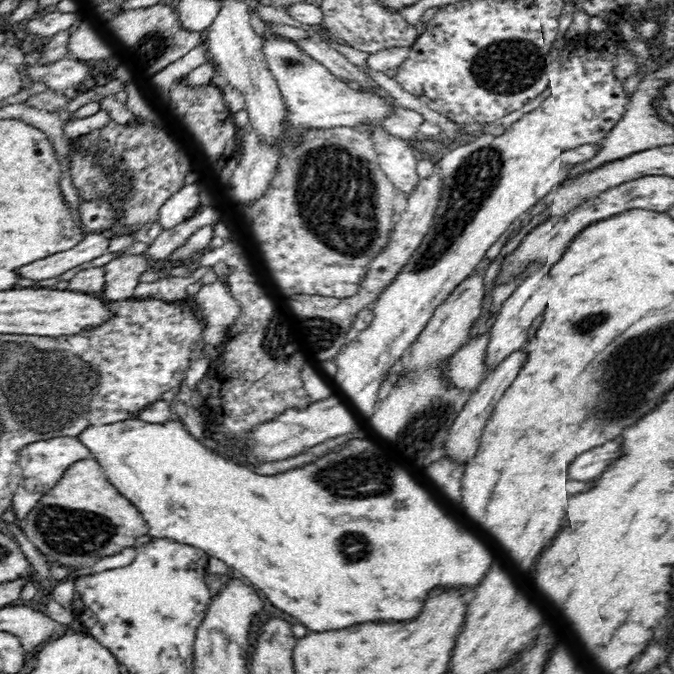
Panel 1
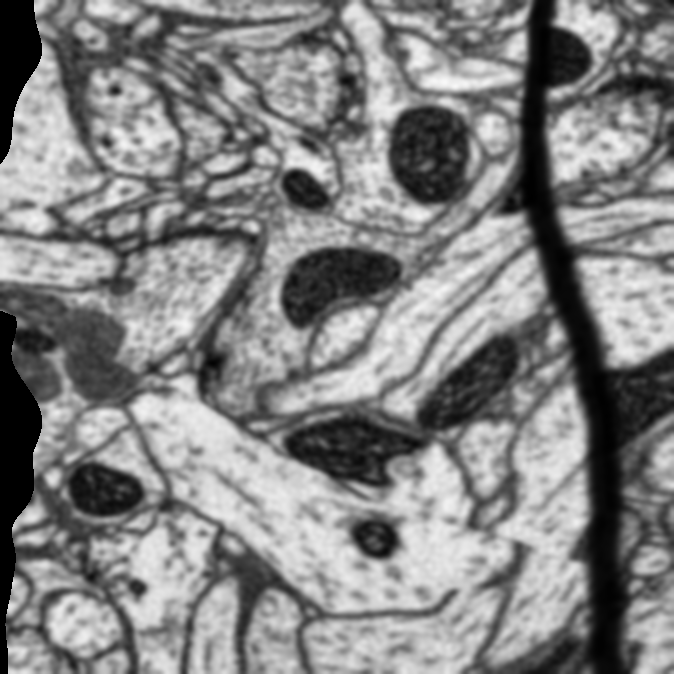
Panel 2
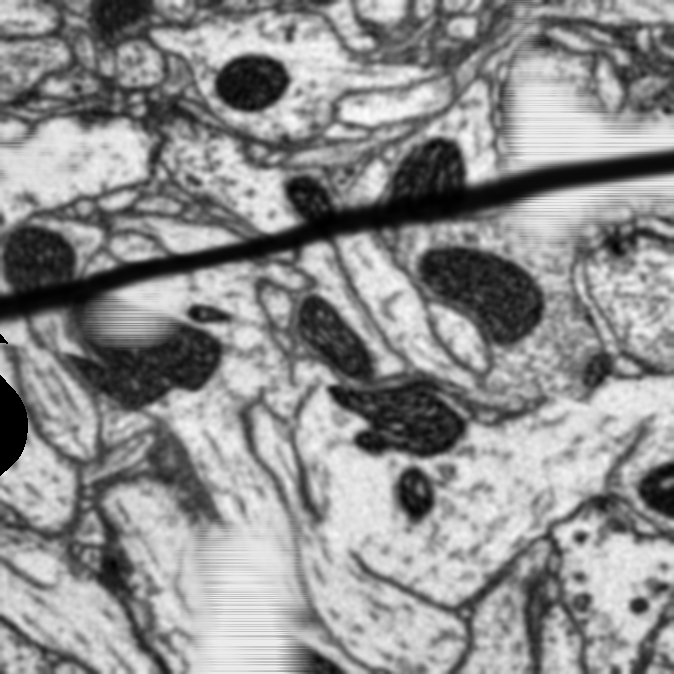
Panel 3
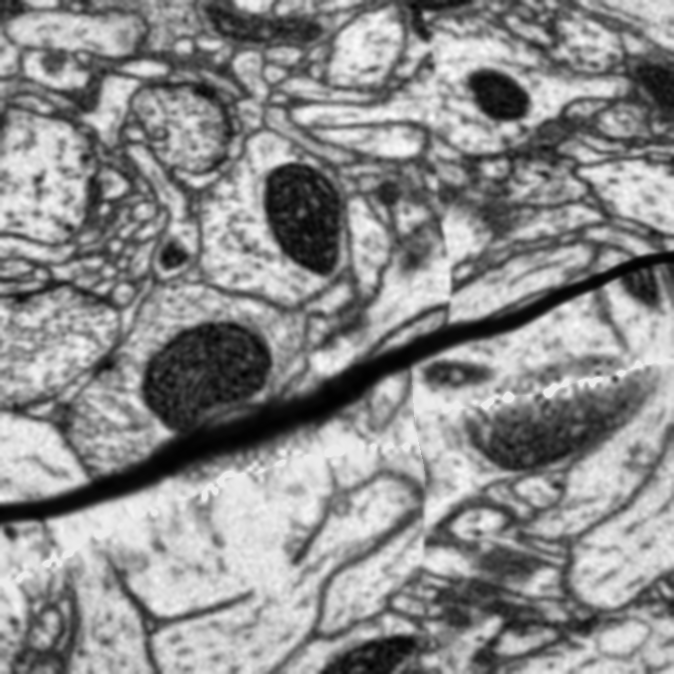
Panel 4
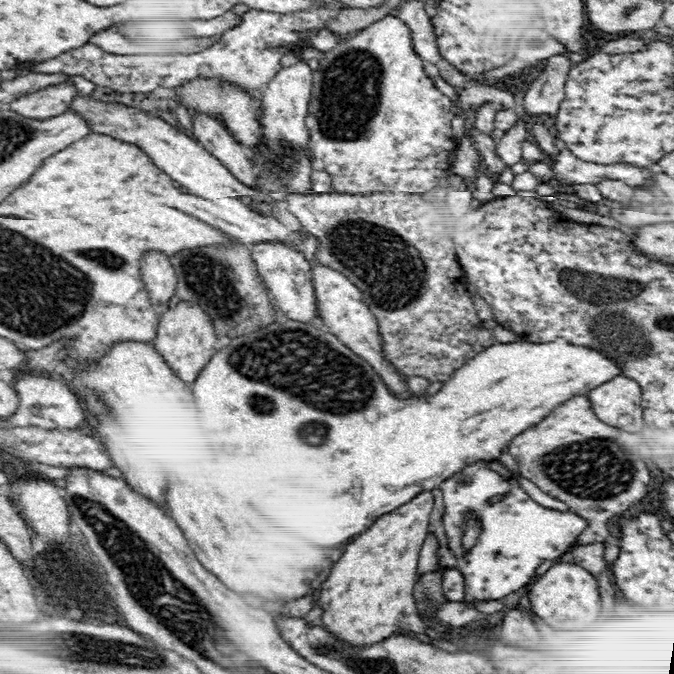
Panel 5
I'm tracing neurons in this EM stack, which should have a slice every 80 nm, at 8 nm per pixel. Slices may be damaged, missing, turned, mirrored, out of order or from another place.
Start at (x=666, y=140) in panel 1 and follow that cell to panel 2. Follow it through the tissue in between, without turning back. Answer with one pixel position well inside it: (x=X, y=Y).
(x=669, y=177)

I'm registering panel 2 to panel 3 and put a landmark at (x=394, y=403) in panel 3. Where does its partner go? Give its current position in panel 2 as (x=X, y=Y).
(x=357, y=436)

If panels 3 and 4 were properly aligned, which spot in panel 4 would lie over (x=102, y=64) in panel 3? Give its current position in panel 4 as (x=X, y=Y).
(x=667, y=122)

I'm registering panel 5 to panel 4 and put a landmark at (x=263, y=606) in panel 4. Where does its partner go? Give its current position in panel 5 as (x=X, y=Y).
(x=229, y=511)

